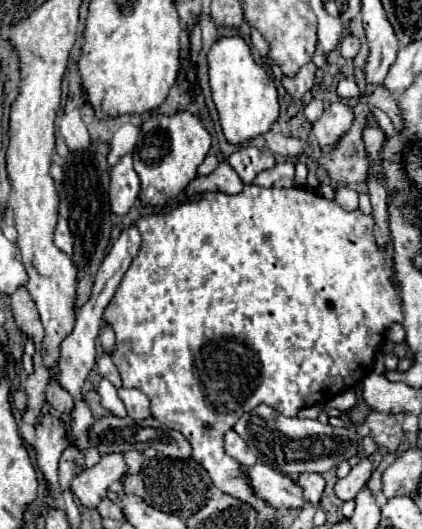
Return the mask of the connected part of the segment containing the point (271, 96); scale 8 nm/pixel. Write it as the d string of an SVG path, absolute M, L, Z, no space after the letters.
M224 36L216 40L208 52L208 66L212 98L218 108L226 140L242 144L268 132L280 114L278 92L268 72L252 58L246 40L242 36Z

